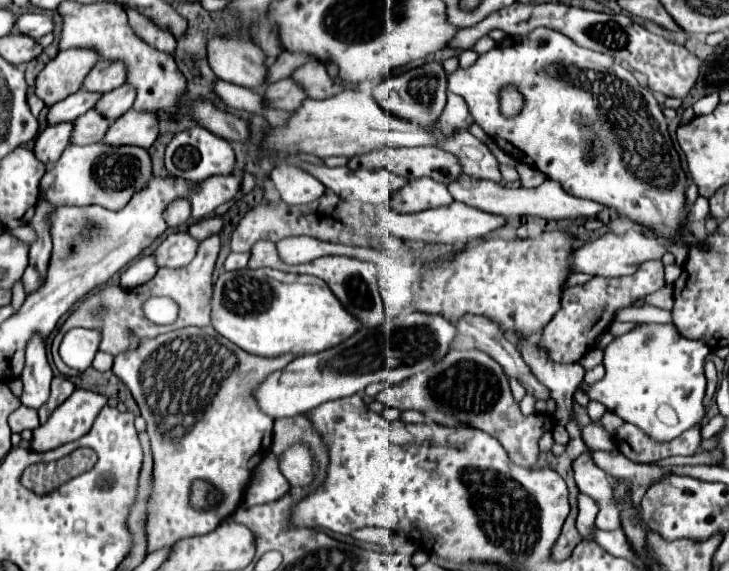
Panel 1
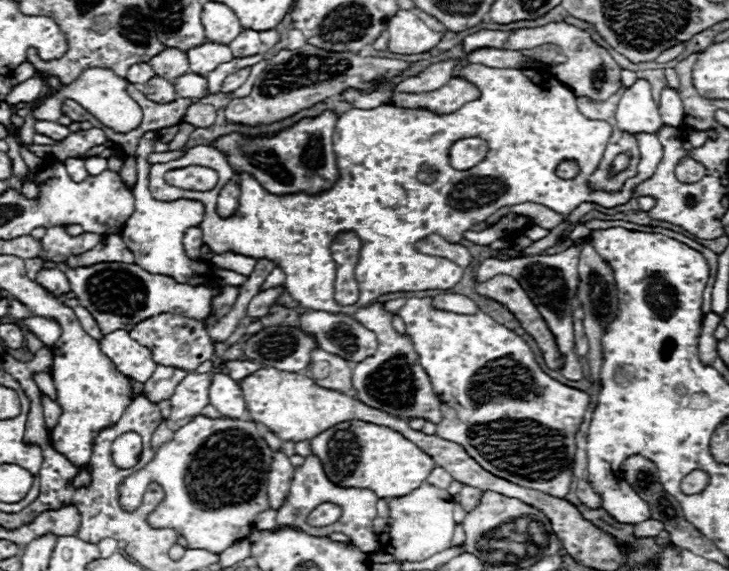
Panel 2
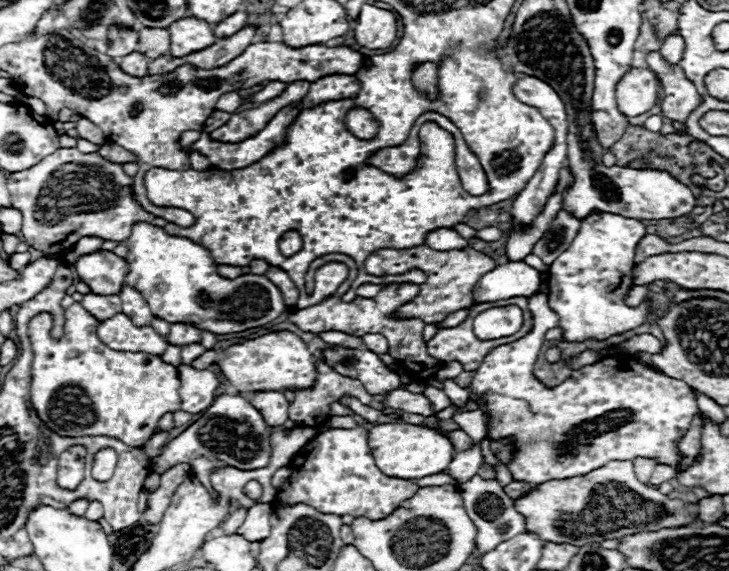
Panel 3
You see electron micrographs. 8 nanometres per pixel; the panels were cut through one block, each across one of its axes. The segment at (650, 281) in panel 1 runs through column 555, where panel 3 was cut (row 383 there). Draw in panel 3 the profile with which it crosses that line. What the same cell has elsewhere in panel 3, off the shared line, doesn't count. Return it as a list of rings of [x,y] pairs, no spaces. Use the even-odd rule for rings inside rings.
[[[318,364],[316,384],[308,390],[298,390],[294,402],[290,404],[290,420],[300,426],[320,426],[330,418],[330,404],[338,402],[342,396],[354,396],[364,406],[372,402],[372,394],[364,390],[358,380],[350,380],[328,368],[326,364]]]

